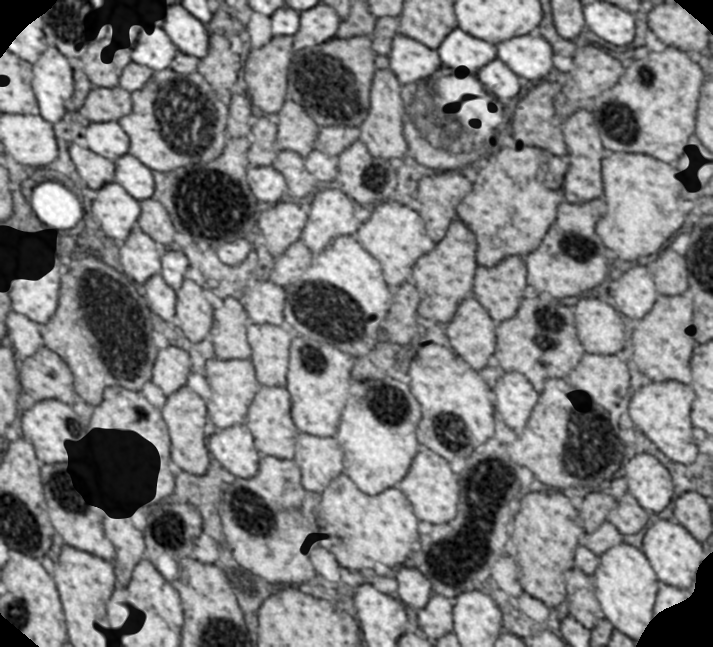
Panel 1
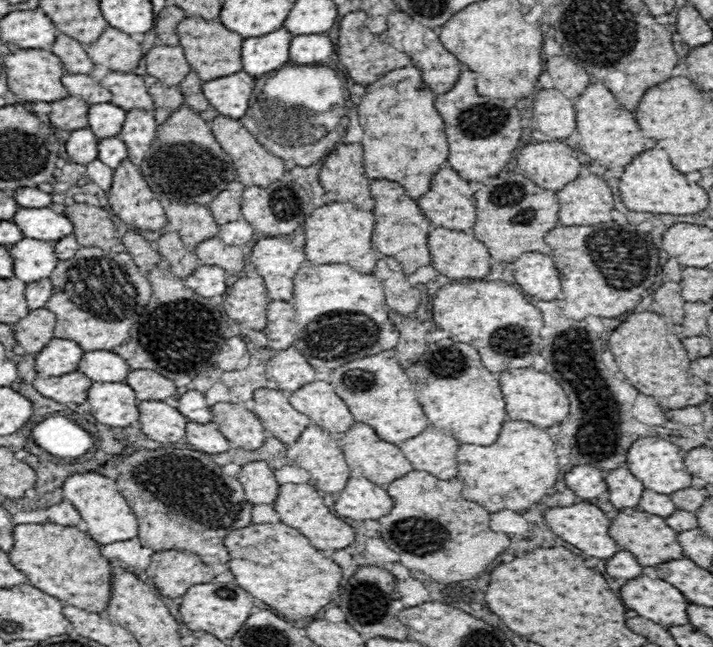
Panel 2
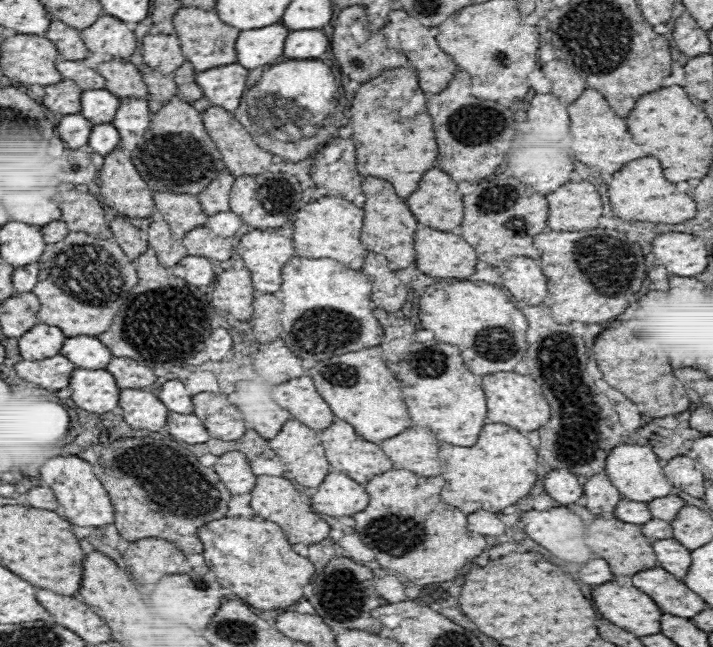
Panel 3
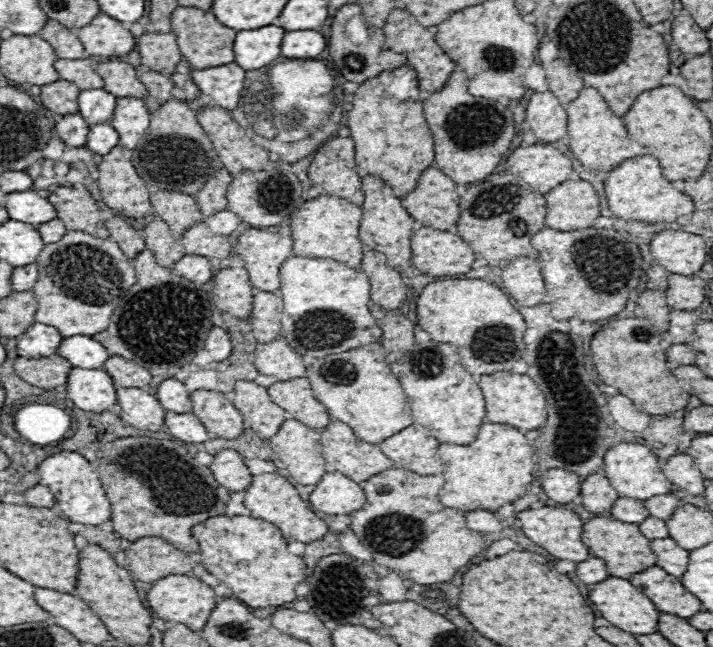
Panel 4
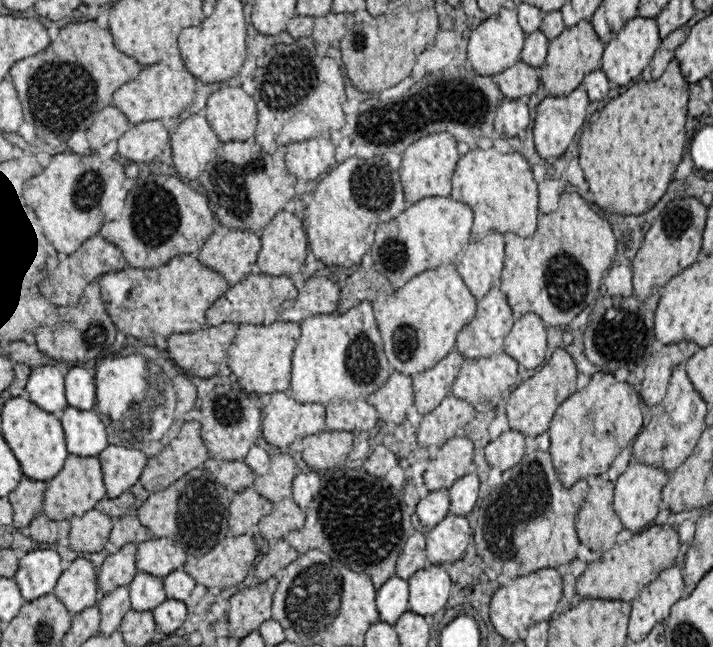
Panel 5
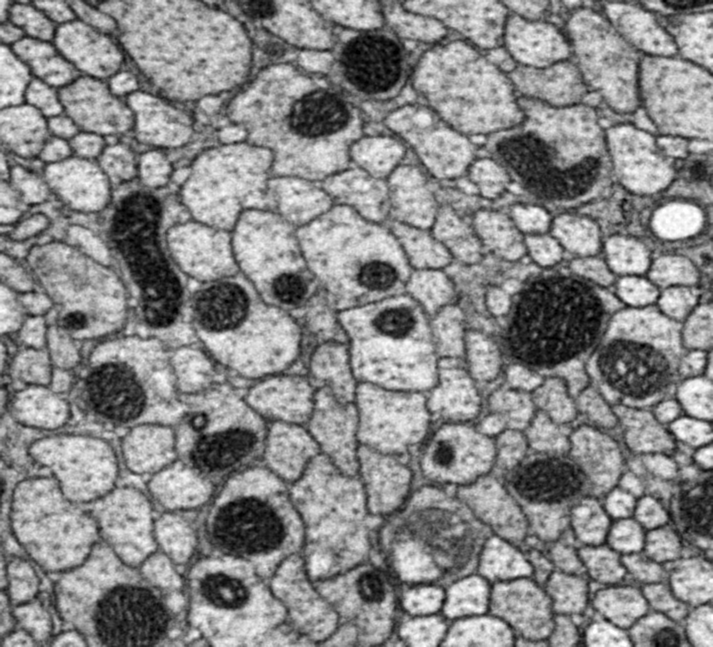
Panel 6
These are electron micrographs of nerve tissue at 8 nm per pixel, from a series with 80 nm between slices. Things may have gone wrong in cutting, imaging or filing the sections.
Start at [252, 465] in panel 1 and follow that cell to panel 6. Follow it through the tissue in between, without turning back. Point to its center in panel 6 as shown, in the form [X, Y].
[378, 154]

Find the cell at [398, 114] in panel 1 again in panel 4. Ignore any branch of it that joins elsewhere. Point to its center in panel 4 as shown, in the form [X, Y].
[237, 152]

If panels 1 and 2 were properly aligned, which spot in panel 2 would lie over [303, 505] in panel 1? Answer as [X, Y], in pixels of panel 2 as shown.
[452, 496]

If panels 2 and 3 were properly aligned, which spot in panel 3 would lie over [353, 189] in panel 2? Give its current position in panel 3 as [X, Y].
[345, 186]

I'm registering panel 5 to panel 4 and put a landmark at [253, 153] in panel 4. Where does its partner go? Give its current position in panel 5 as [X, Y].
[189, 432]

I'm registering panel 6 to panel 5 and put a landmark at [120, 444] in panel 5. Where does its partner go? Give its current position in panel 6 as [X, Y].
[475, 560]

